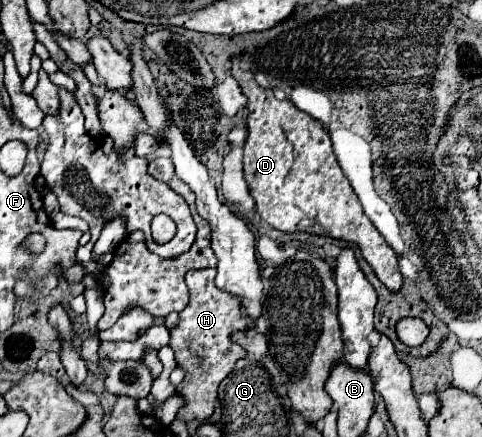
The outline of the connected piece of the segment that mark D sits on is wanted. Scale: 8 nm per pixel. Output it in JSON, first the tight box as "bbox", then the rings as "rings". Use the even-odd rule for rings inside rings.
{"bbox":[231,59,403,291],"rings":[[[233,59],[231,75],[247,97],[249,135],[243,149],[243,171],[259,217],[285,233],[307,231],[353,241],[359,245],[363,259],[373,267],[377,277],[391,291],[399,289],[403,277],[397,257],[385,237],[363,213],[359,197],[345,173],[341,173],[323,125],[299,111],[293,103],[279,101],[271,89],[263,89],[251,71],[239,67],[239,59]]]}

